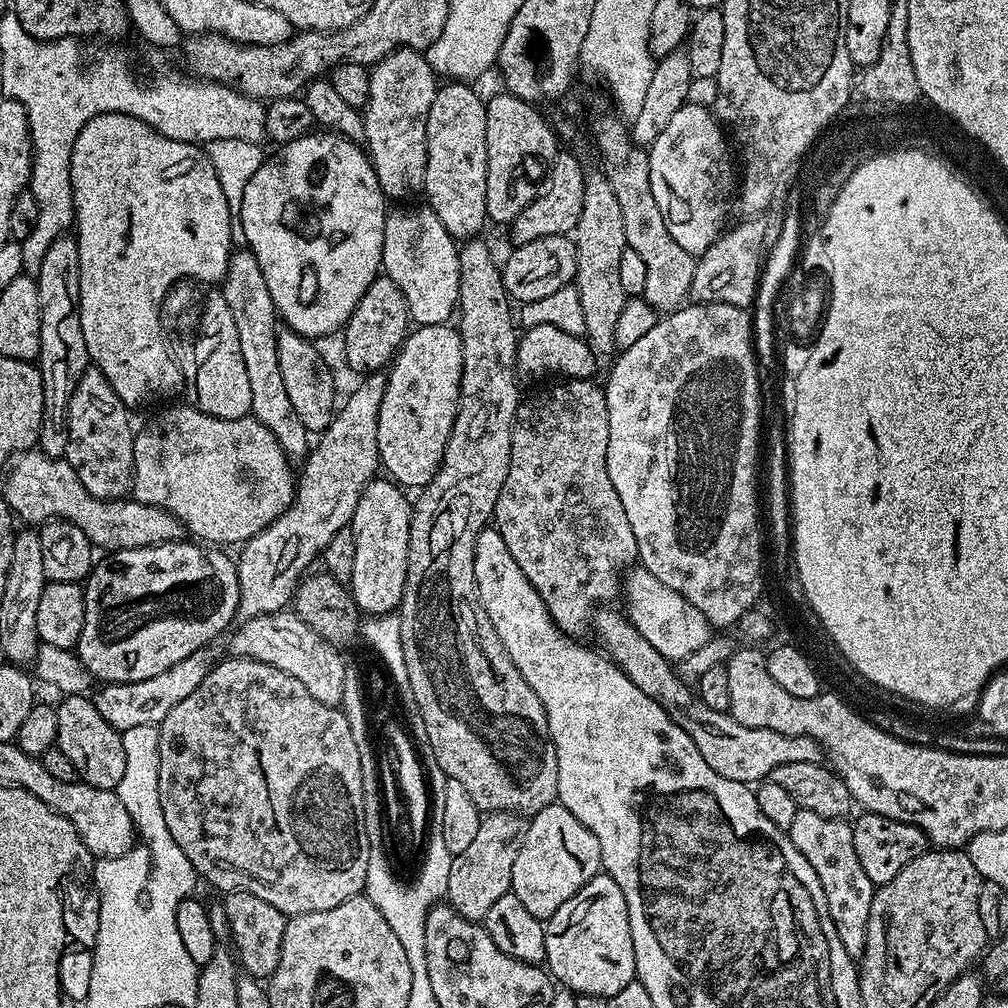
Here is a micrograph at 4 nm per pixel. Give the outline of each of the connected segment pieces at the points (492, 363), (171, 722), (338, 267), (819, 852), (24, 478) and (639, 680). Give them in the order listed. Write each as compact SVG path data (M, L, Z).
M473 238L459 245L460 254L460 298L458 305L458 331L462 338L462 378L460 379L460 401L456 407L454 426L450 430L450 438L446 444L444 457L434 478L419 489L417 500L412 504L412 521L410 522L410 538L408 539L408 569L406 570L406 586L404 597L398 609L400 629L402 630L402 654L406 658L406 674L410 678L410 690L414 694L414 702L418 702L418 710L422 714L422 726L426 726L426 738L430 738L430 750L434 750L434 758L438 766L442 766L445 776L458 778L462 782L466 794L474 798L474 806L478 806L481 813L515 812L525 818L531 818L541 812L546 806L557 803L558 800L558 762L556 751L550 738L550 730L546 722L546 710L530 690L526 678L514 666L510 654L506 654L506 646L502 646L502 638L498 638L498 630L494 630L494 622L486 614L476 589L474 578L474 550L478 542L478 534L493 519L498 494L502 494L502 482L506 482L506 474L510 470L510 446L512 445L512 424L516 420L516 407L520 405L522 393L516 385L518 369L516 367L516 341L518 339L518 324L514 319L513 305L504 288L501 276L501 265L492 257L492 252L483 244L483 239Z
M251 658L227 659L222 661L221 664L220 661L213 663L212 669L206 674L206 678L202 678L202 686L198 686L198 690L194 690L194 694L188 695L187 698L182 698L182 702L178 702L178 706L174 706L174 710L170 710L170 714L166 714L166 718L158 726L160 730L158 798L162 802L162 814L166 818L166 830L170 830L170 838L174 838L174 842L178 842L178 850L182 850L182 854L186 854L186 858L190 858L192 868L195 870L197 877L201 881L209 880L214 887L221 888L221 893L249 892L258 898L262 898L262 902L270 902L270 906L274 906L274 910L278 910L286 918L291 918L298 914L314 914L322 910L334 910L334 906L342 906L342 902L346 902L350 898L354 898L364 892L366 866L370 862L370 842L368 841L367 834L364 832L362 762L358 758L358 742L354 742L354 734L350 730L350 722L344 717L344 713L339 707L318 702L318 698L314 698L314 694L310 694L310 690L306 690L306 686L302 686L302 682L298 682L298 678L290 678L290 674L278 670L274 665L258 662Z
M313 130L307 136L302 136L289 144L281 144L275 149L277 152L272 157L265 159L258 171L250 178L246 190L242 194L242 204L238 209L238 228L244 231L244 240L247 251L256 256L258 266L262 266L262 278L266 278L266 290L270 290L270 298L276 307L276 315L284 320L289 329L300 336L317 338L316 336L328 336L331 332L339 333L347 324L350 314L358 306L362 294L374 282L381 271L383 252L383 228L386 215L386 197L378 186L376 172L372 169L372 161L365 149L357 141L347 140L339 132L331 130Z
M797 808L794 822L790 822L786 831L802 858L814 866L818 882L822 882L822 894L826 894L826 910L830 910L834 930L838 930L838 938L842 946L846 946L846 954L858 958L864 952L866 922L870 922L870 902L876 888L870 878L866 878L862 862L858 862L851 823L844 818L822 818L822 814L814 814L814 810Z
M39 450L21 452L11 461L4 480L2 498L17 521L39 526L48 520L69 520L97 549L108 548L109 553L124 548L145 548L155 544L174 544L183 541L186 525L174 514L158 506L143 504L131 498L96 500L74 474L74 466L58 456L48 456Z
M600 606L592 613L591 631L596 631L600 639L599 647L624 671L626 678L646 694L646 698L654 698L670 719L681 724L690 734L694 746L698 746L698 754L706 758L706 766L714 770L714 774L722 774L722 778L730 778L730 782L742 782L749 786L759 785L771 777L778 766L786 766L786 762L821 763L822 749L809 736L787 736L778 730L742 726L728 712L710 710L706 702L699 700L686 685L680 681L675 672L673 661L667 660L638 630L623 611L615 612L612 606Z

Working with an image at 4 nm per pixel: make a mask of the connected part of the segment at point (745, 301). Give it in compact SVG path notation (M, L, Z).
M739 221L734 224L732 229L729 227L723 231L697 259L694 282L690 282L688 291L689 301L697 304L729 304L745 310L753 307L773 233L763 221L752 221L750 224Z

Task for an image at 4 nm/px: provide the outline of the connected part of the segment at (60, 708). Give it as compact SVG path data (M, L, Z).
M81 694L64 696L61 701L61 704L55 705L58 714L58 734L56 735L55 747L60 748L62 754L66 754L66 758L70 758L70 762L74 762L76 775L83 783L107 792L115 790L118 782L122 782L122 773L126 770L126 749L122 747L121 732L114 726L110 726L110 722L106 722L106 718L102 718L102 714L98 714L95 699Z

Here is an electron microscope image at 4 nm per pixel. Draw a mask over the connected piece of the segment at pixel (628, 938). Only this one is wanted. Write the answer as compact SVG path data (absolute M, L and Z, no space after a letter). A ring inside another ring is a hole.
M607 874L590 878L570 902L562 902L544 924L544 960L549 973L565 989L581 996L610 997L636 979L634 938L630 934L630 914L618 882Z

